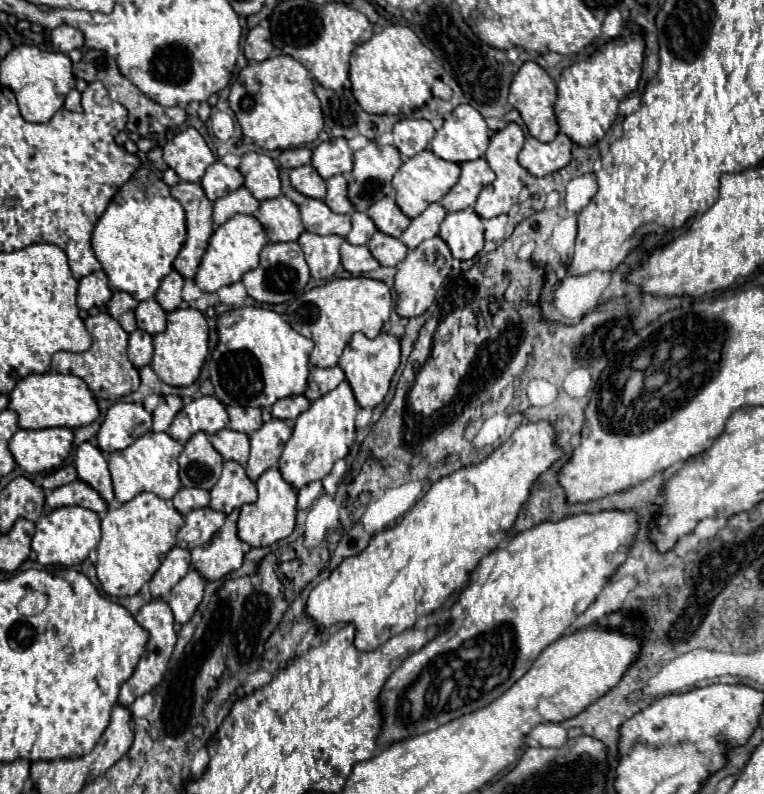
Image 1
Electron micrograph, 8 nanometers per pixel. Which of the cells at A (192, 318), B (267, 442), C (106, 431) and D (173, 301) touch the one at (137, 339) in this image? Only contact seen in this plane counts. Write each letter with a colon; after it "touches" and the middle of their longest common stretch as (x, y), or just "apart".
A: touches (152, 349)
B: apart
C: apart
D: apart

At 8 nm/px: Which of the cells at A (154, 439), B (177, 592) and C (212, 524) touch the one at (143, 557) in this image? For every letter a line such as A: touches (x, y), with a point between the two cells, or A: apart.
A: touches (144, 491)
B: apart
C: touches (179, 529)

